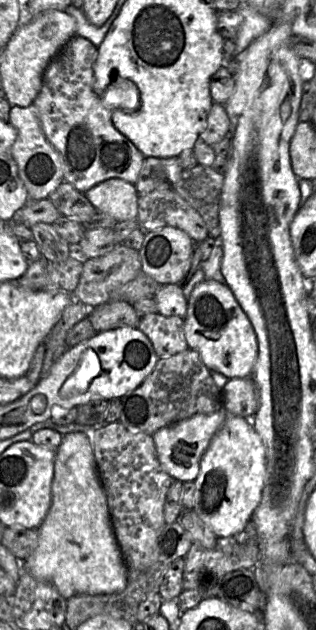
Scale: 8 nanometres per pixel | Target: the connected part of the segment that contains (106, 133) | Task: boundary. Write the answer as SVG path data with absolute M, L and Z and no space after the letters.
M75 34L51 59L41 89L33 101L39 111L43 132L62 160L64 181L81 193L105 180L118 178L137 182L145 156L113 125L107 109L93 90L93 66L97 46Z

